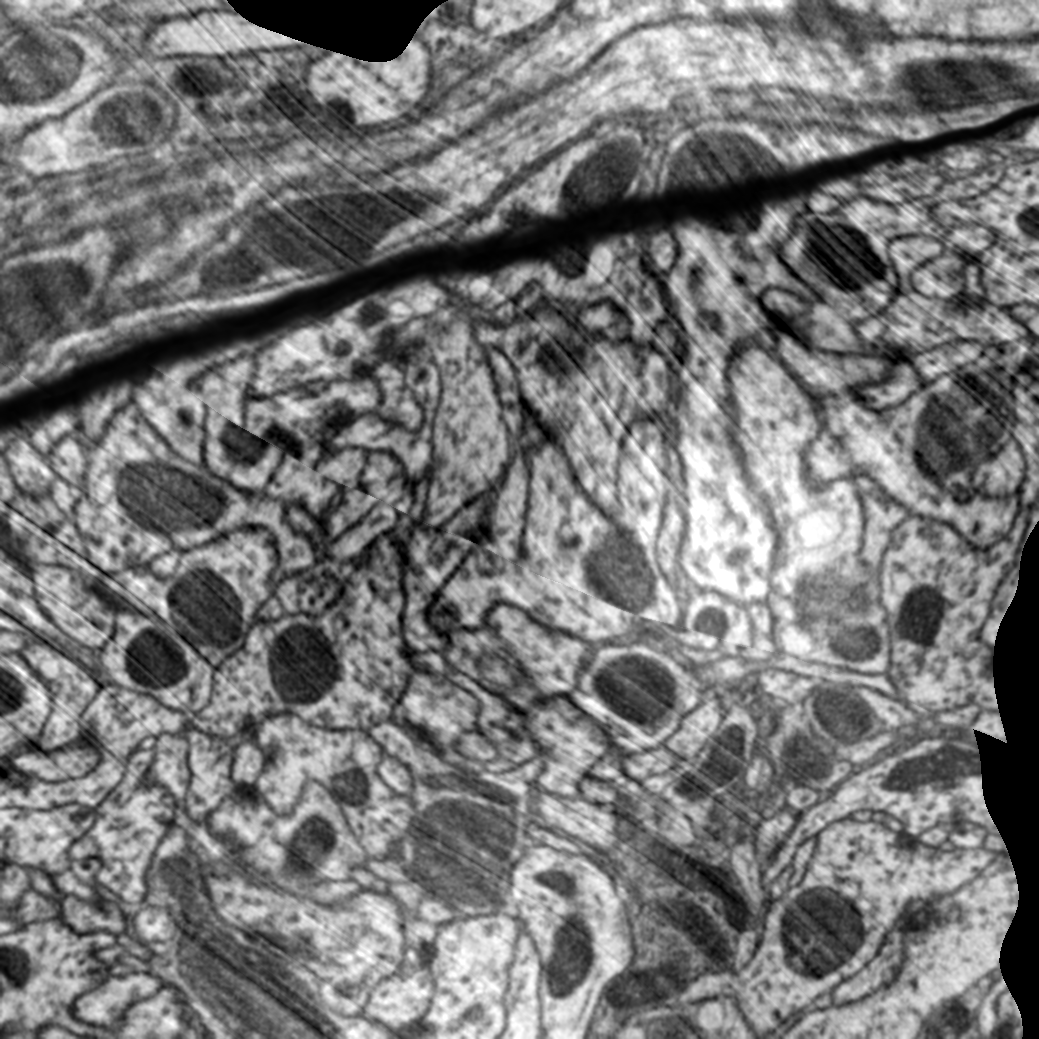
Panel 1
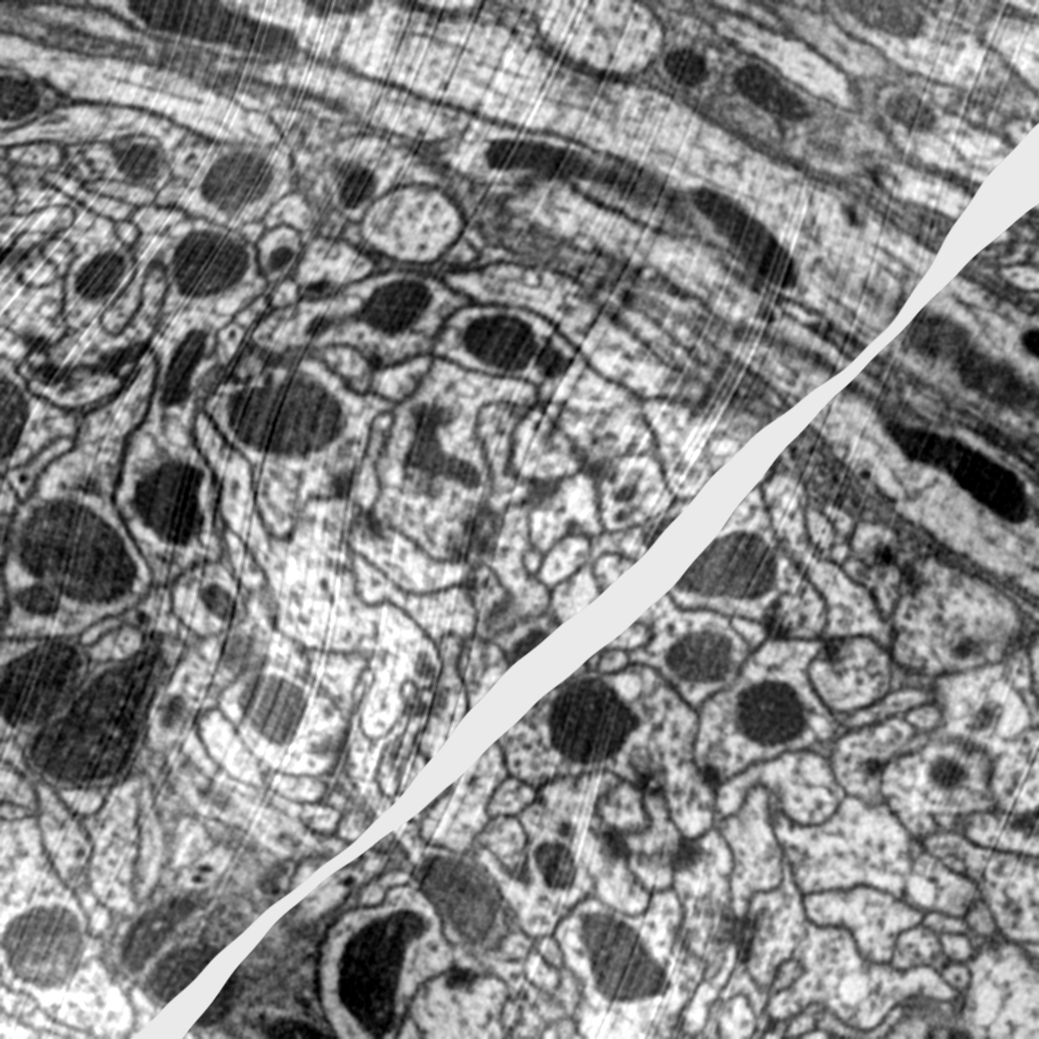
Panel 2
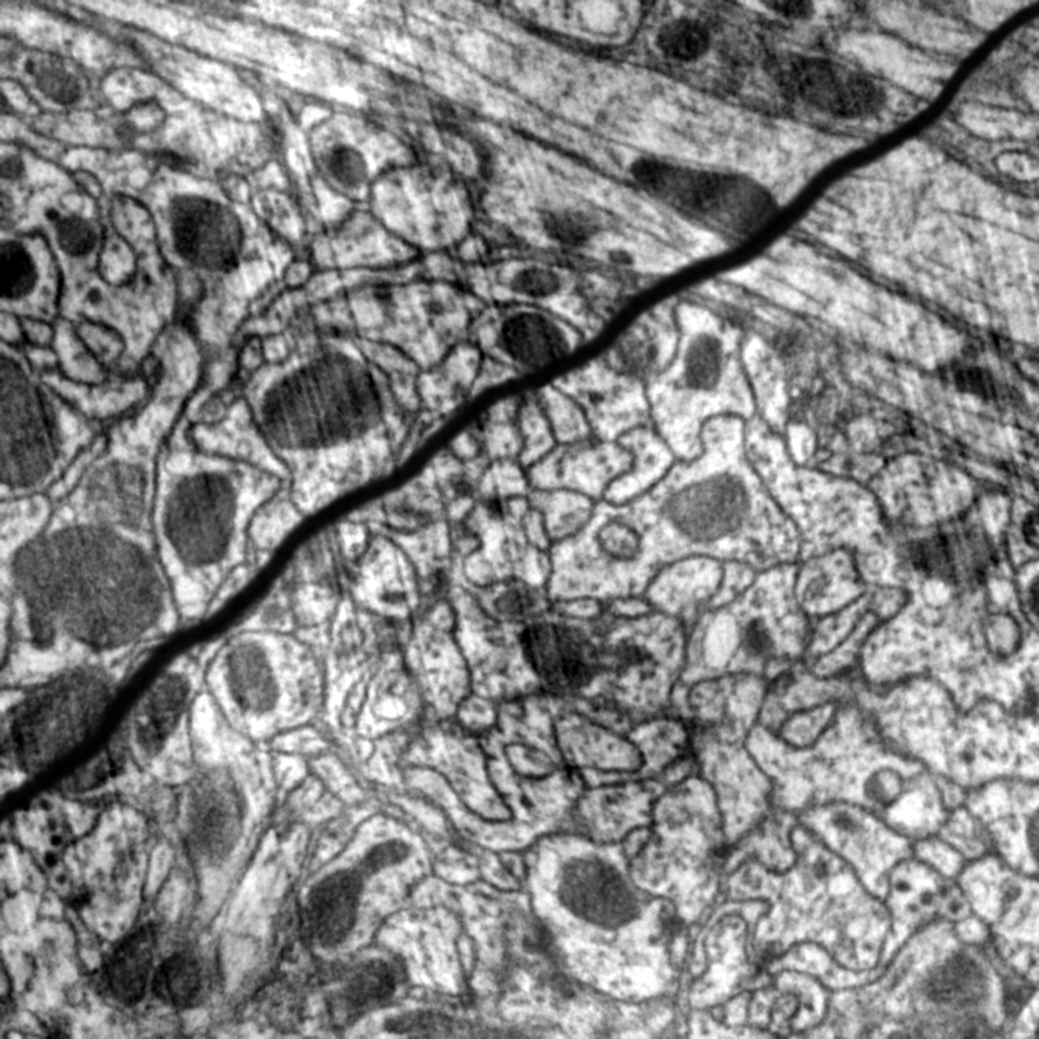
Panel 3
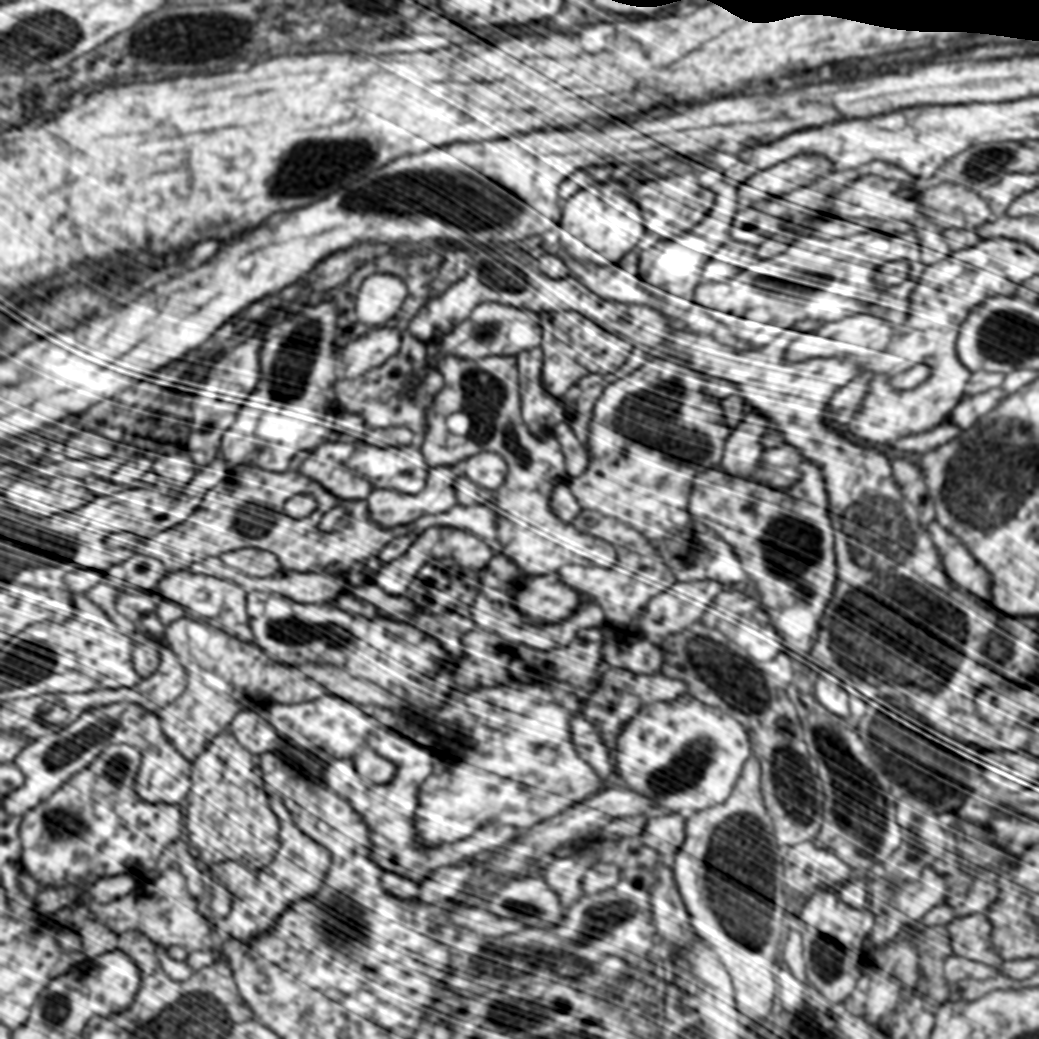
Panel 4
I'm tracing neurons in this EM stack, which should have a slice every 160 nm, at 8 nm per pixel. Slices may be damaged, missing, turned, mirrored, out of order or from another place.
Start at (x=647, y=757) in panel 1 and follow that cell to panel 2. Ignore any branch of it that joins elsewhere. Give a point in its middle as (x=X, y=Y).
(x=306, y=790)

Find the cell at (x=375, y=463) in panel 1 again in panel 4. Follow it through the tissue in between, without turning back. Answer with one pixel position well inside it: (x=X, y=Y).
(x=439, y=543)

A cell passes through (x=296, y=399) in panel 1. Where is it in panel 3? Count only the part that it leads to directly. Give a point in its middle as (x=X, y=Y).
(x=653, y=460)

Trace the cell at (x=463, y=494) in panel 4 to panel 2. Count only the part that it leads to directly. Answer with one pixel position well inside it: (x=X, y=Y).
(x=433, y=488)

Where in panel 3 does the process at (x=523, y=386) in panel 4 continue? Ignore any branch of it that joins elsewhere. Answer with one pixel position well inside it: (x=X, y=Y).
(x=443, y=389)

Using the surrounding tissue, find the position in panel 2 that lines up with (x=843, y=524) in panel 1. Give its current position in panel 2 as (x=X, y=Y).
(x=63, y=491)

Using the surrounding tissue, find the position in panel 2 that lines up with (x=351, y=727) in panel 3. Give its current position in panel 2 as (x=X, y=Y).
(x=388, y=791)

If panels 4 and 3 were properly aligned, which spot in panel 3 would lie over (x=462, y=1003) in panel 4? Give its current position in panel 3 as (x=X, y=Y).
(x=448, y=943)

